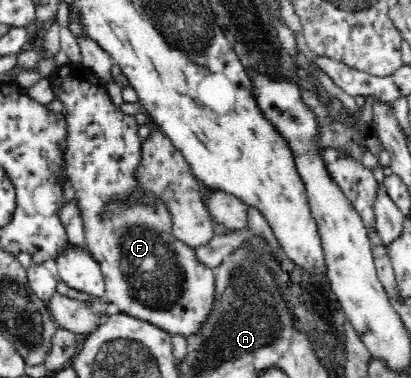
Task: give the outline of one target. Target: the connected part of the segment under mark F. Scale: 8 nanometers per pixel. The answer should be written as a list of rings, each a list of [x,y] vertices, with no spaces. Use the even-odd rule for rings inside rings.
[[[71,63],[70,65],[57,67],[47,78],[49,79],[50,87],[52,87],[54,101],[60,101],[62,107],[64,107],[61,113],[64,123],[66,123],[66,135],[64,136],[62,146],[62,182],[74,189],[74,199],[76,199],[76,205],[80,209],[80,217],[82,217],[82,225],[84,225],[84,241],[86,241],[86,247],[90,249],[90,253],[94,256],[94,260],[97,260],[101,265],[101,272],[105,281],[105,296],[110,303],[113,303],[112,305],[116,312],[146,320],[169,331],[170,335],[179,334],[188,337],[197,330],[197,327],[203,322],[213,304],[215,273],[212,273],[213,269],[206,265],[206,262],[202,263],[198,260],[197,252],[194,248],[174,238],[174,230],[172,230],[173,215],[170,212],[170,206],[162,198],[156,198],[153,202],[150,202],[150,192],[143,188],[137,176],[142,163],[143,142],[140,139],[140,135],[138,135],[140,125],[138,125],[136,117],[134,115],[126,115],[119,107],[116,107],[112,103],[112,99],[110,99],[106,84],[95,74],[94,69],[90,69],[90,67],[82,63]]]

